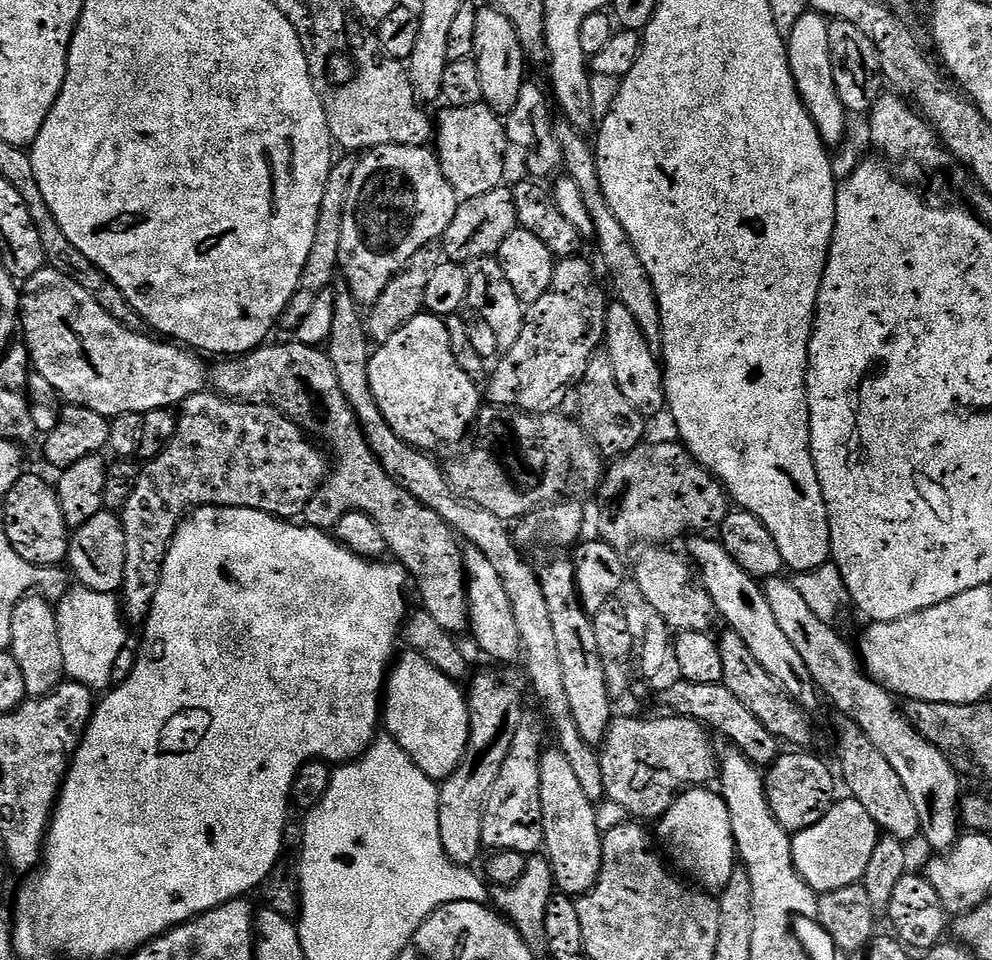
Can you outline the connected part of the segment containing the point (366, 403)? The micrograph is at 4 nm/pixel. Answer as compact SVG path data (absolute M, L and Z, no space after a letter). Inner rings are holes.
M337 283L334 291L336 293L334 326L330 330L326 351L330 362L334 362L336 367L338 386L342 386L342 394L346 394L346 402L350 402L350 406L356 415L356 421L360 423L360 429L364 432L364 441L370 446L370 450L376 455L378 462L386 470L386 474L390 474L390 478L394 478L394 482L398 482L406 491L414 494L414 498L418 498L418 502L422 502L422 506L430 506L430 510L434 510L434 514L438 514L438 518L442 518L442 522L446 522L456 531L457 537L460 537L467 545L482 550L482 554L486 554L486 559L494 565L498 578L502 578L502 586L506 586L506 594L510 598L510 606L514 606L514 623L518 625L518 638L520 639L521 649L524 649L526 670L529 678L532 679L532 688L554 726L558 740L557 749L569 759L570 770L577 776L577 781L581 784L581 789L585 792L586 798L589 798L595 804L602 802L605 799L605 782L602 777L600 756L597 749L582 738L582 734L578 731L578 726L575 725L573 710L570 709L570 700L566 693L566 686L563 685L562 662L559 661L559 649L554 635L554 625L550 619L550 609L546 607L546 594L542 594L542 582L537 569L534 564L532 568L531 562L520 553L520 548L516 545L517 537L514 532L514 537L512 537L512 532L508 529L511 527L505 520L498 518L498 514L490 514L490 510L482 510L482 506L472 504L469 500L464 499L456 491L455 486L449 482L447 471L443 467L439 468L432 461L435 459L429 453L422 452L414 445L406 443L402 438L398 438L398 434L394 434L394 430L390 430L390 422L386 422L382 410L378 410L378 398L374 398L374 390L370 390L370 362L372 361L373 349L371 347L368 348L370 337L366 331L366 320L362 315L361 305L357 304L355 298L352 297L352 292L348 289L346 283Z

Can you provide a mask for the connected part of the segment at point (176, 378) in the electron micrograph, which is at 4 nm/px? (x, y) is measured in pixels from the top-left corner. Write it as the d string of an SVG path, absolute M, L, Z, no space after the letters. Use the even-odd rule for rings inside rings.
M45 266L38 270L38 274L23 281L18 324L22 336L24 332L22 340L35 375L46 378L46 382L58 390L65 405L86 406L86 410L94 410L94 414L109 418L131 412L143 414L159 408L175 409L186 398L205 391L210 384L209 365L204 365L195 351L152 334L143 336L143 331L118 322L118 318L106 314L95 298L78 286L78 282L66 278L66 274L51 266Z

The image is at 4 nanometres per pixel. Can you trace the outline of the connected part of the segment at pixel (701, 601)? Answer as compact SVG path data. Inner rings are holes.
M648 546L636 560L635 591L645 596L660 620L664 619L677 633L711 633L712 623L717 623L716 607L710 594L694 579L693 569L683 555L671 552L668 546Z

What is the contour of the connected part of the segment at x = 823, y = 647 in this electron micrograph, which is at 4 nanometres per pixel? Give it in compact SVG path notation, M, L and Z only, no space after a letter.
M773 578L762 584L766 602L770 602L770 610L778 626L786 633L786 638L790 638L791 645L806 662L813 682L825 697L828 695L829 702L836 707L835 711L851 718L870 742L882 750L898 778L902 778L902 786L906 786L918 810L920 831L933 848L931 851L936 854L949 852L962 835L962 791L960 776L952 769L953 761L908 721L902 708L896 705L899 704L897 697L868 675L857 649L853 645L851 648L832 629L835 627L829 621L818 618L818 614L810 610L791 579L784 579Z

